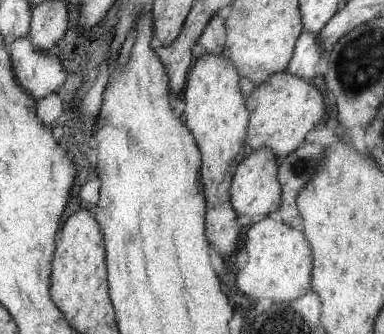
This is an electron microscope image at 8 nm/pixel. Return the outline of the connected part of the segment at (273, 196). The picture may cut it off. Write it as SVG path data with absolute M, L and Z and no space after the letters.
M260 148L260 150L249 150L246 160L238 164L238 176L233 176L233 190L230 196L233 196L233 207L242 212L242 216L260 216L268 217L270 212L274 212L281 207L280 204L280 184L276 178L278 162L274 151L270 148Z

